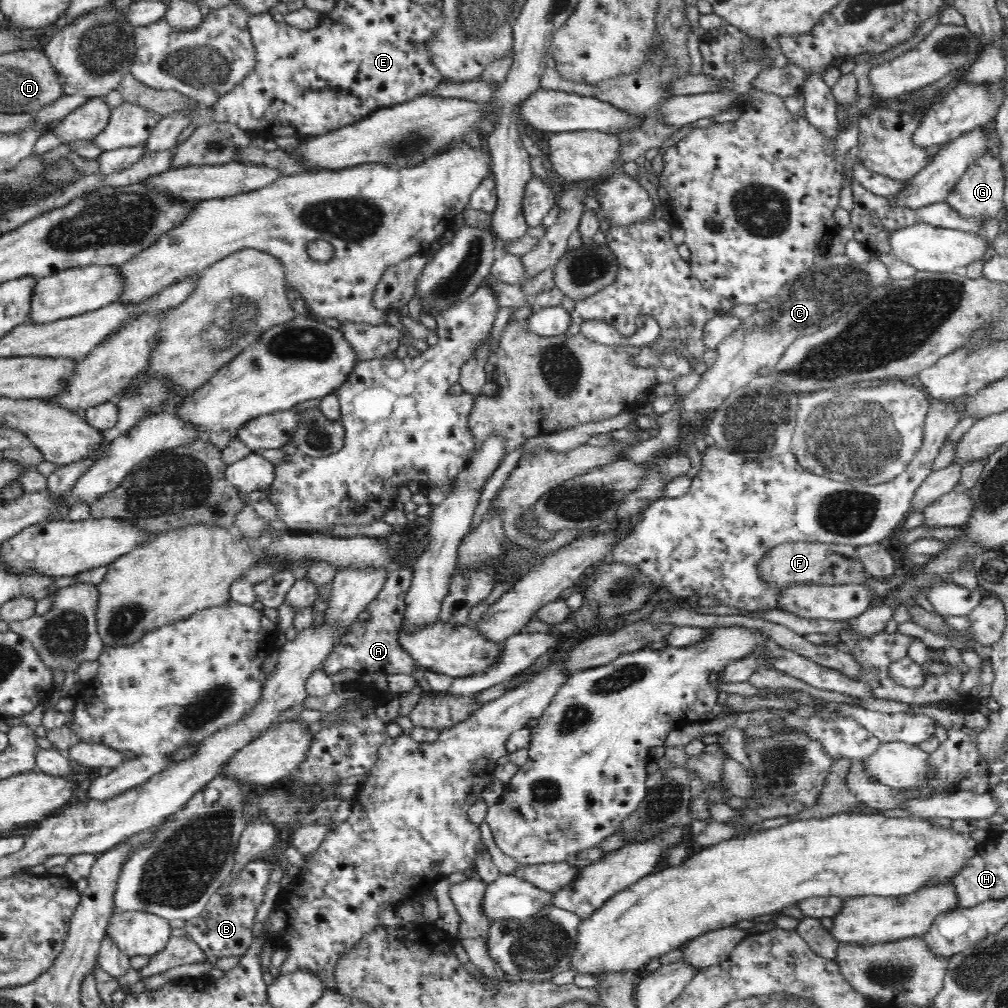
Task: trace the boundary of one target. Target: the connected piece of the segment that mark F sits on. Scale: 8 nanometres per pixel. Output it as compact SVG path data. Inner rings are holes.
M814 541L787 542L775 546L759 561L759 576L769 588L775 588L778 596L792 586L864 585L871 578L856 547Z

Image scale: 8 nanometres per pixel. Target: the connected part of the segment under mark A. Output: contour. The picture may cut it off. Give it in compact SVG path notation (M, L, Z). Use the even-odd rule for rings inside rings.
M402 568L390 572L388 579L384 582L382 591L378 597L358 615L356 624L350 628L350 632L333 646L333 651L325 660L325 672L328 675L338 674L346 668L355 670L359 674L382 673L382 674L417 674L424 669L420 667L404 649L400 646L398 637L403 626L405 611L405 597L410 589L413 578L412 568Z

